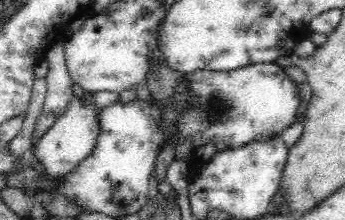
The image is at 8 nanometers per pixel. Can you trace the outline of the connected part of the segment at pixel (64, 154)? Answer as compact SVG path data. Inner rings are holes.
M76 96L67 107L66 112L51 126L51 129L35 145L35 156L44 166L49 176L65 176L67 172L75 170L79 162L93 150L95 138L99 134L99 121L97 112L93 110L91 96L83 101L83 97Z

